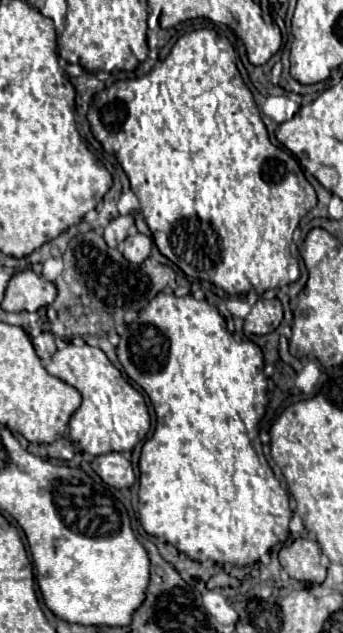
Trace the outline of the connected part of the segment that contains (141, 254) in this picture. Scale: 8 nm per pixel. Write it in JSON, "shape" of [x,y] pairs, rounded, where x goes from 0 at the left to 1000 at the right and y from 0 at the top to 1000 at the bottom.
{"shape":[[[408,367],[373,373],[362,382],[362,408],[385,411],[391,417],[420,414],[437,404],[437,395],[443,395],[443,379]]]}

